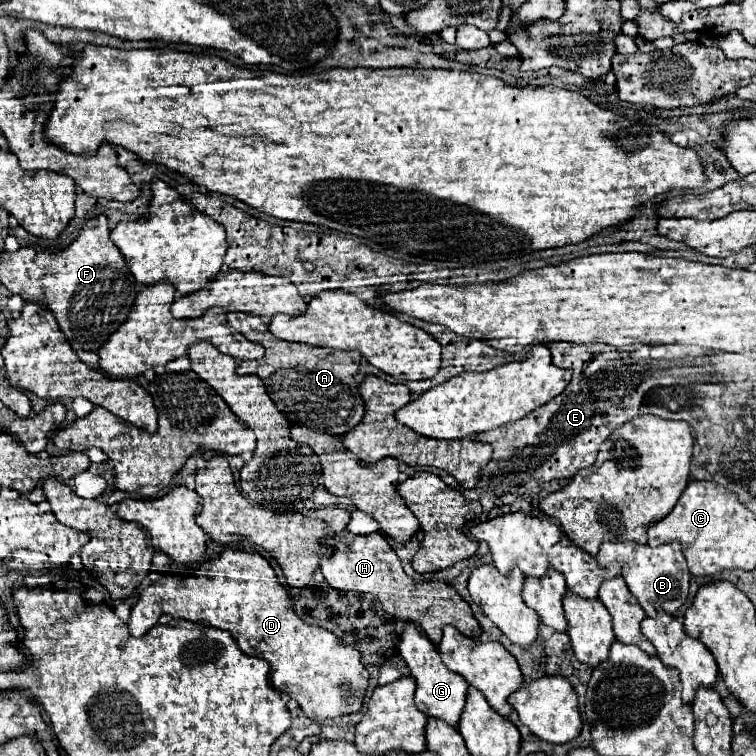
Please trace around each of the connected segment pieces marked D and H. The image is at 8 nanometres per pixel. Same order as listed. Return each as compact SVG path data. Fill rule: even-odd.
M224 550L212 560L204 560L198 566L188 566L186 572L194 576L164 574L160 582L142 590L140 600L132 608L128 620L132 636L144 636L162 616L214 626L230 632L244 654L264 658L272 666L274 688L294 698L308 718L326 720L360 710L368 688L368 670L360 662L360 652L344 644L332 632L300 620L288 596L287 587L274 584L278 580L266 558L262 558L258 552ZM212 578L228 580L220 582ZM252 580L268 584L252 584Z
M340 532L332 538L322 538L322 540L326 540L324 542L326 546L334 548L334 554L328 558L322 558L320 562L322 576L328 580L332 588L374 594L390 616L396 616L400 620L410 620L422 626L434 646L440 644L442 628L446 624L456 626L464 636L470 636L470 638L478 638L482 634L480 624L472 616L468 602L462 600L460 594L446 582L440 582L440 580L416 582L410 576L406 576L396 552L388 546L386 538L380 532L364 534L364 536Z

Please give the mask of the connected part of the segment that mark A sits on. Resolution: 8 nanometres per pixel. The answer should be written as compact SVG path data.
M228 312L226 320L232 328L244 334L248 340L266 348L260 360L246 360L236 366L238 374L256 374L264 380L266 390L278 410L292 426L306 426L312 430L342 436L350 432L364 416L364 402L358 392L354 374L360 366L360 352L356 350L328 350L316 346L304 346L296 342L282 342L274 338L260 316L244 312Z

